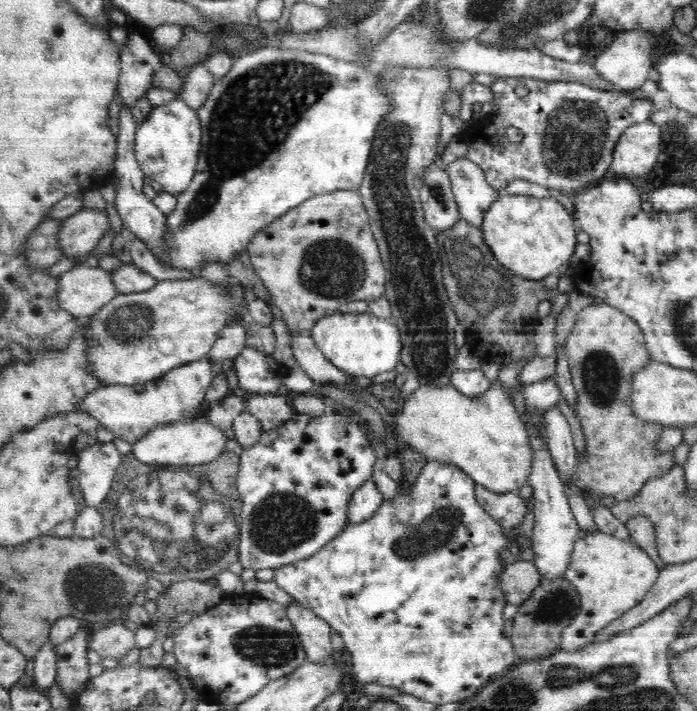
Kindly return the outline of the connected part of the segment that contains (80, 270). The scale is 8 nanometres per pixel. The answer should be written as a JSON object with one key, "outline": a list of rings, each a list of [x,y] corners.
{"outline":[[[80,264],[58,280],[58,303],[75,317],[93,315],[117,294],[112,275],[96,265]]]}

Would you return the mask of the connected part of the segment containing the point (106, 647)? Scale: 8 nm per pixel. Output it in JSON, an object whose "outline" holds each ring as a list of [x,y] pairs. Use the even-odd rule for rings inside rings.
{"outline":[[[120,623],[98,628],[93,634],[88,649],[98,652],[103,658],[121,659],[137,646],[135,633]]]}

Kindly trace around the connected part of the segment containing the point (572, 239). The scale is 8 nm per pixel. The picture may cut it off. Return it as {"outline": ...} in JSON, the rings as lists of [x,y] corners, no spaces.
{"outline":[[[502,195],[490,205],[481,224],[482,236],[498,263],[519,278],[542,281],[549,274],[561,272],[574,254],[578,225],[570,212],[552,196],[538,198],[524,195]]]}

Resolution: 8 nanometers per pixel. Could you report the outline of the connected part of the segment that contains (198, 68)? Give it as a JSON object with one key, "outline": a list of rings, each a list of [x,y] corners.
{"outline":[[[203,62],[196,63],[188,69],[183,81],[179,98],[194,109],[199,109],[206,102],[212,87],[217,82]]]}

